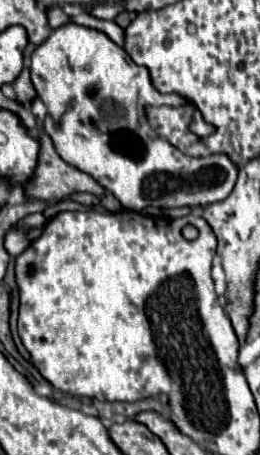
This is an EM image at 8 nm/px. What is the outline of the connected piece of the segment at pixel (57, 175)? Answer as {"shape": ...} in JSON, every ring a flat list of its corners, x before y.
{"shape":[[38,129,38,141,40,153,34,177,22,187,28,199,66,199,76,191,86,191,96,197,102,197,104,187,98,185,88,173,82,173,80,169,62,161,62,157,56,153,52,145,52,139,44,133,44,129]]}

